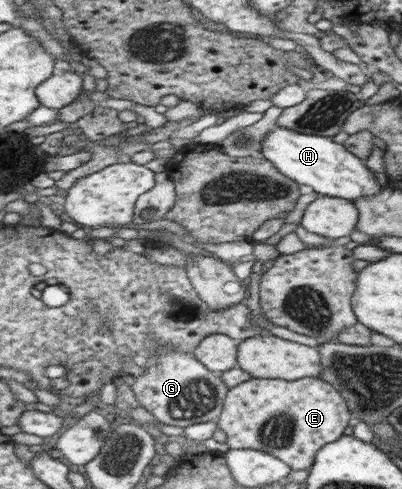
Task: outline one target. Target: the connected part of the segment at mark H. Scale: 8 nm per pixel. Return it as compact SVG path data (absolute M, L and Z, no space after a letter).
M275 126L261 140L260 158L273 163L277 170L297 185L308 186L318 196L342 198L353 203L357 199L374 197L380 192L380 184L374 179L372 171L364 166L350 150L333 142L330 137L314 134L298 134Z

